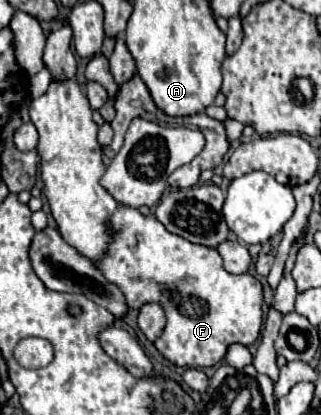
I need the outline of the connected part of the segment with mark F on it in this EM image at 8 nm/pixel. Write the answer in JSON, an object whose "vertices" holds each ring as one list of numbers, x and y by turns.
{"vertices":[[121,205,111,217,113,241,109,245,107,257,97,265,107,277,107,281,123,289,131,309,139,309,143,303,157,301,167,313,167,325,161,337,155,341,155,347,177,367,211,367,217,363,217,357,223,357,231,341,241,345,251,345,257,341,263,325,263,287,249,273,233,275,223,269,221,255,217,249,191,243,175,233,169,233,155,217,145,217,133,207]]}

